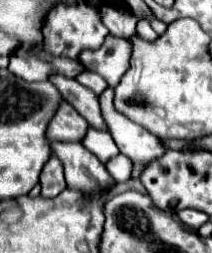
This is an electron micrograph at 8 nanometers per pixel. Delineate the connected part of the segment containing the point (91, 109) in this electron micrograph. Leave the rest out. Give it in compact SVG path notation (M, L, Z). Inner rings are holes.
M51 75L49 81L59 89L61 97L67 103L71 103L89 121L91 127L105 129L97 95L91 89L87 89L81 83L77 83L75 79L69 79L69 77L63 77L63 75Z

